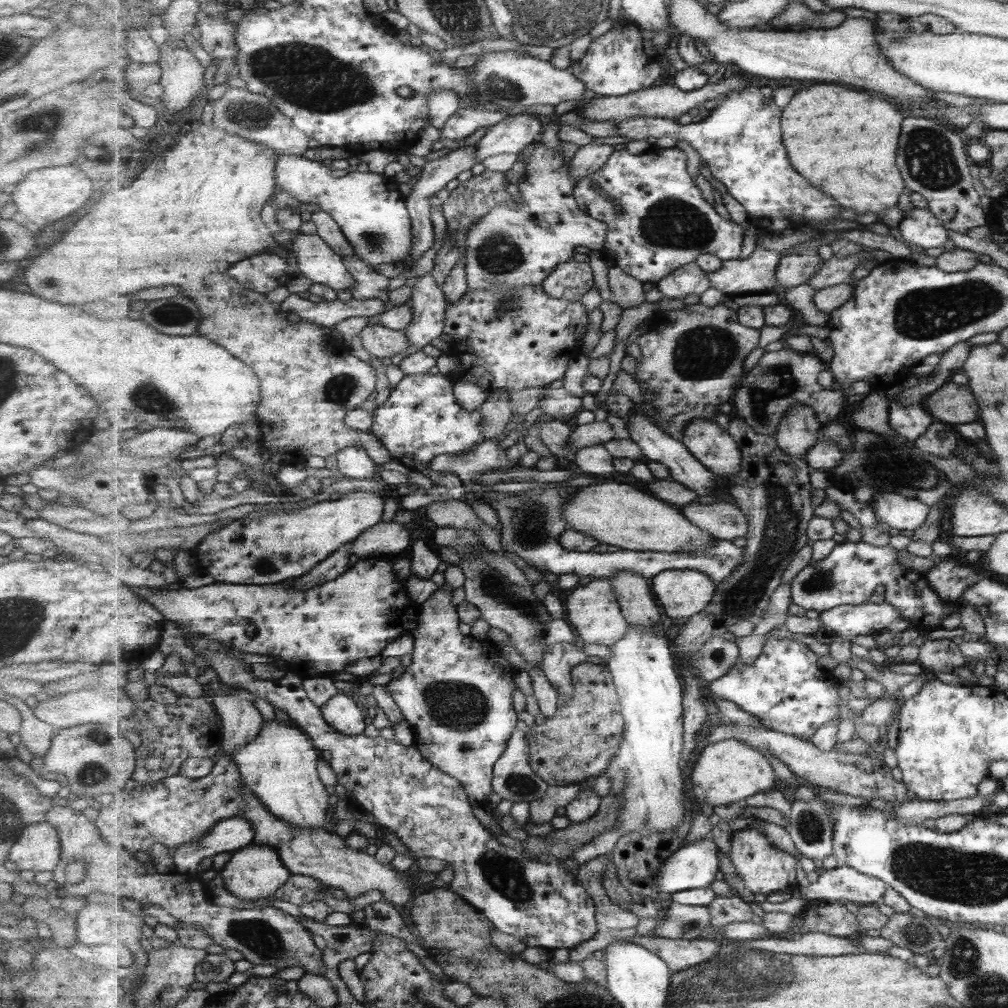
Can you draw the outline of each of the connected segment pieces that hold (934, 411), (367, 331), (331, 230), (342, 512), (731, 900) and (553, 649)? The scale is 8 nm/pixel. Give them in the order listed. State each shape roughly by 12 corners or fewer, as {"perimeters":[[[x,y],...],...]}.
{"perimeters":[[[952,381],[927,396],[924,405],[951,425],[981,418],[970,386]],[[379,323],[359,336],[378,358],[391,358],[412,348],[404,331]],[[320,208],[311,213],[316,234],[342,257],[357,257],[337,221]],[[351,491],[251,512],[192,551],[215,583],[305,576],[383,520]],[[731,888],[709,906],[710,926],[724,927],[751,918],[747,902]],[[573,642],[549,644],[541,669],[560,694],[572,696],[573,668],[589,655]]]}

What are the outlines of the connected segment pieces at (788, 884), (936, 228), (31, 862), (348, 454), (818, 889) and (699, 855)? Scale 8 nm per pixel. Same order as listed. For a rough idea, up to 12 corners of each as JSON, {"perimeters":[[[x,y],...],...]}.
{"perimeters":[[[759,828],[734,831],[728,855],[753,894],[797,887],[797,857]],[[914,208],[898,229],[922,249],[951,239],[948,228],[928,208]],[[28,825],[9,847],[17,872],[51,872],[56,832]],[[364,446],[336,454],[347,478],[373,479],[376,463]],[[850,866],[799,887],[806,900],[882,902],[889,887]],[[711,837],[683,845],[656,876],[662,893],[707,888],[719,872]]]}

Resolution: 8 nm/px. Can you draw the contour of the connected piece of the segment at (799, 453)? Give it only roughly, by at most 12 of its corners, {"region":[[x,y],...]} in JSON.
{"region":[[796,404],[774,437],[805,459],[823,425],[813,408]]}

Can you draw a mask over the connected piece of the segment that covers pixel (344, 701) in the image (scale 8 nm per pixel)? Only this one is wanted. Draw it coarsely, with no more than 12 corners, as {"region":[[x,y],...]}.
{"region":[[339,692],[322,712],[337,732],[363,734],[369,718],[350,693]]}

